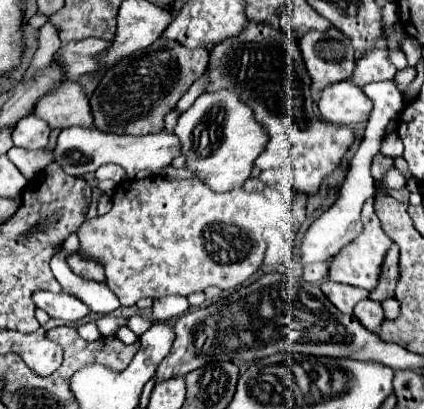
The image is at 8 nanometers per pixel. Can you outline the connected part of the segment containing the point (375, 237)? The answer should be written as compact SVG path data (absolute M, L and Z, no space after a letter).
M374 199L366 201L366 205L362 209L362 221L364 221L362 235L358 239L354 239L352 243L348 243L336 257L332 257L328 279L336 281L336 283L346 283L352 287L362 287L366 291L372 291L378 285L382 263L384 263L384 257L392 245L392 239L380 227L380 221L374 213Z

